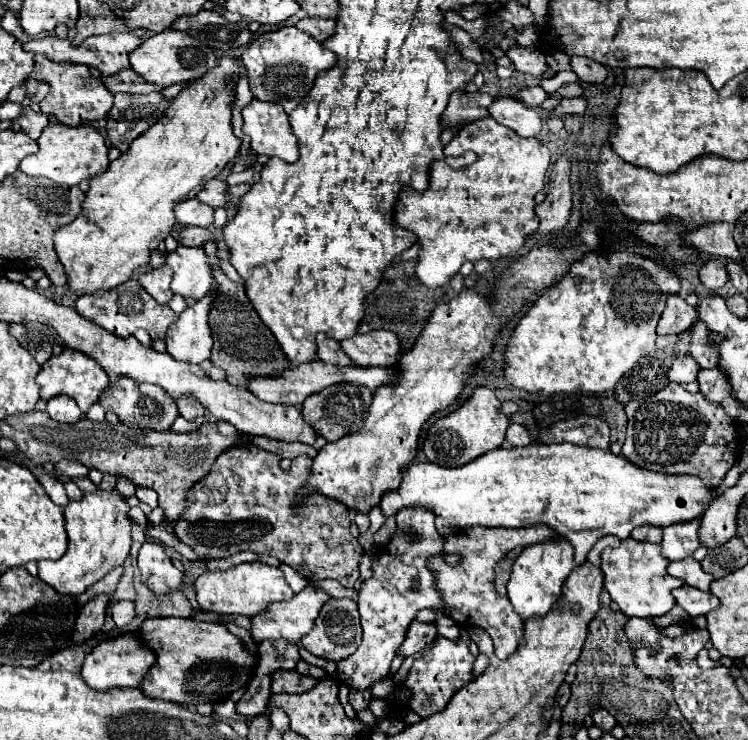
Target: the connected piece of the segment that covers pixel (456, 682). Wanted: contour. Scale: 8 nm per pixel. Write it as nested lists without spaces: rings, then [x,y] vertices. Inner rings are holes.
[[[463,633],[461,639],[457,643],[445,639],[445,637],[437,637],[437,645],[431,651],[439,651],[439,655],[435,655],[433,659],[417,659],[409,671],[409,677],[405,679],[405,689],[409,689],[409,701],[407,707],[409,711],[415,711],[421,717],[429,717],[441,709],[445,709],[445,705],[449,703],[451,695],[467,685],[467,681],[473,679],[473,663],[475,657],[469,653],[469,635]]]

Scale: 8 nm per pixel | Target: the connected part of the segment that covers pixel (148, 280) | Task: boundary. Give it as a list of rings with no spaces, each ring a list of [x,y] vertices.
[[[163,265],[159,269],[149,269],[147,273],[139,275],[139,283],[145,287],[145,291],[157,301],[157,303],[169,303],[173,297],[173,291],[169,287],[173,277],[173,271],[169,265]]]

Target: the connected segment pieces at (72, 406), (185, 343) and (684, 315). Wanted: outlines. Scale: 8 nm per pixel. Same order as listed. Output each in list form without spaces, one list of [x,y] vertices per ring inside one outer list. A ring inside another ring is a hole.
[[[57,395],[57,399],[47,401],[47,413],[57,423],[77,423],[81,419],[81,411],[73,399],[65,399],[63,395]]]
[[[213,285],[203,299],[189,305],[173,323],[173,327],[169,327],[165,335],[169,355],[187,363],[201,363],[209,359],[213,347],[209,311],[217,293],[219,287]]]
[[[679,295],[667,299],[667,307],[657,323],[657,335],[675,335],[687,331],[697,321],[697,309],[685,303]]]

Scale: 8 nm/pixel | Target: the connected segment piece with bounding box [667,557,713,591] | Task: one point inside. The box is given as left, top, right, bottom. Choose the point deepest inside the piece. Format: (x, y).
(689, 570)

